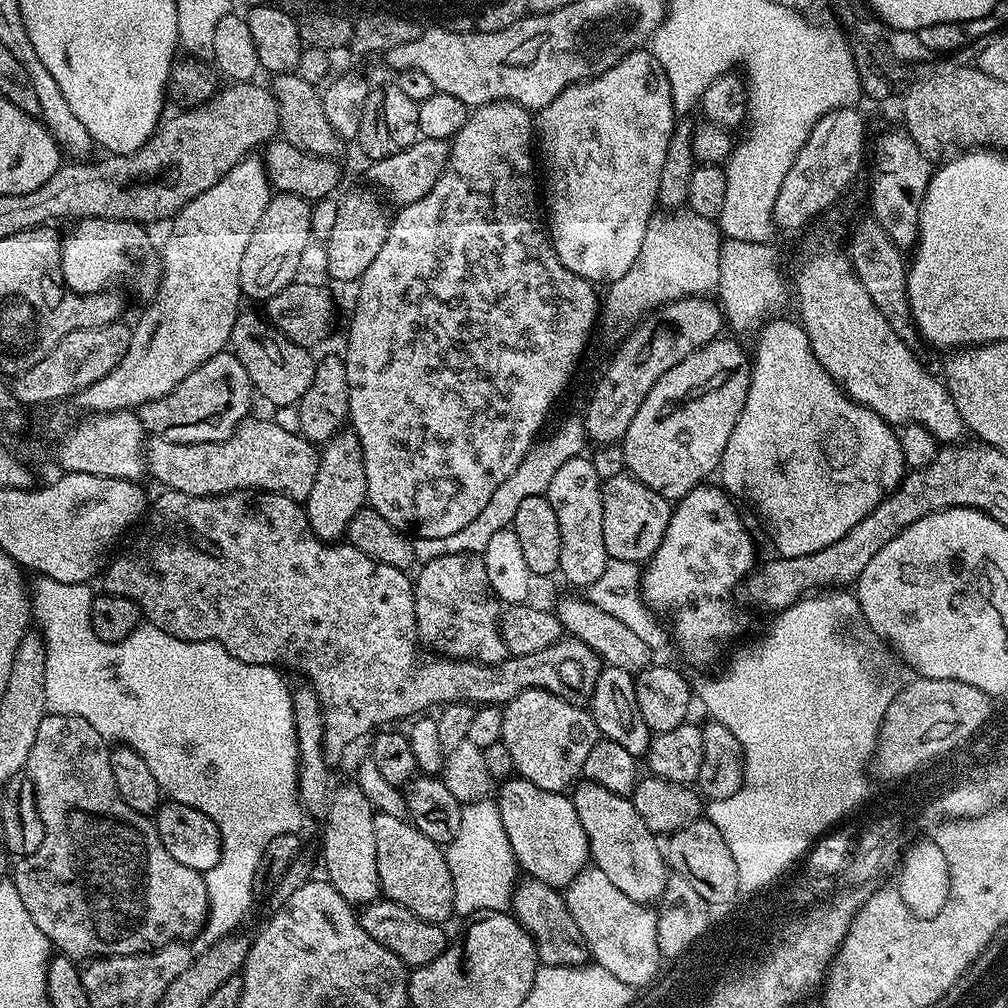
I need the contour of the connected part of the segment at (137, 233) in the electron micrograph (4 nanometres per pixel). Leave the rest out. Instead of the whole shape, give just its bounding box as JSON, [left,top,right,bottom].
[60,216,162,302]

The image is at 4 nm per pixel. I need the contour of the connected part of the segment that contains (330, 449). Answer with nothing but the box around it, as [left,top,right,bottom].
[304,430,367,542]

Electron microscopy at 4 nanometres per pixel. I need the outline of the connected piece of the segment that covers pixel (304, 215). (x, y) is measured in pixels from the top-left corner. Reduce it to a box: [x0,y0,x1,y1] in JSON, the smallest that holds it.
[238,192,313,302]

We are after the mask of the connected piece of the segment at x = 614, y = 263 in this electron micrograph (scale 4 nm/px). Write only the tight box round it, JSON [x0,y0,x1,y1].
[538,50,678,285]

